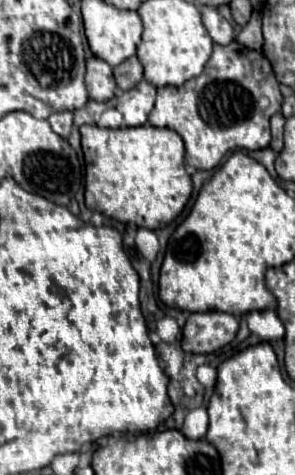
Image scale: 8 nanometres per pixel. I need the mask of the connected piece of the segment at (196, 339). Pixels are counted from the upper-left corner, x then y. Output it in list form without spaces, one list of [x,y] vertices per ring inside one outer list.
[[[220,311],[192,313],[182,329],[182,349],[188,353],[212,353],[228,345],[238,331],[238,319]]]

